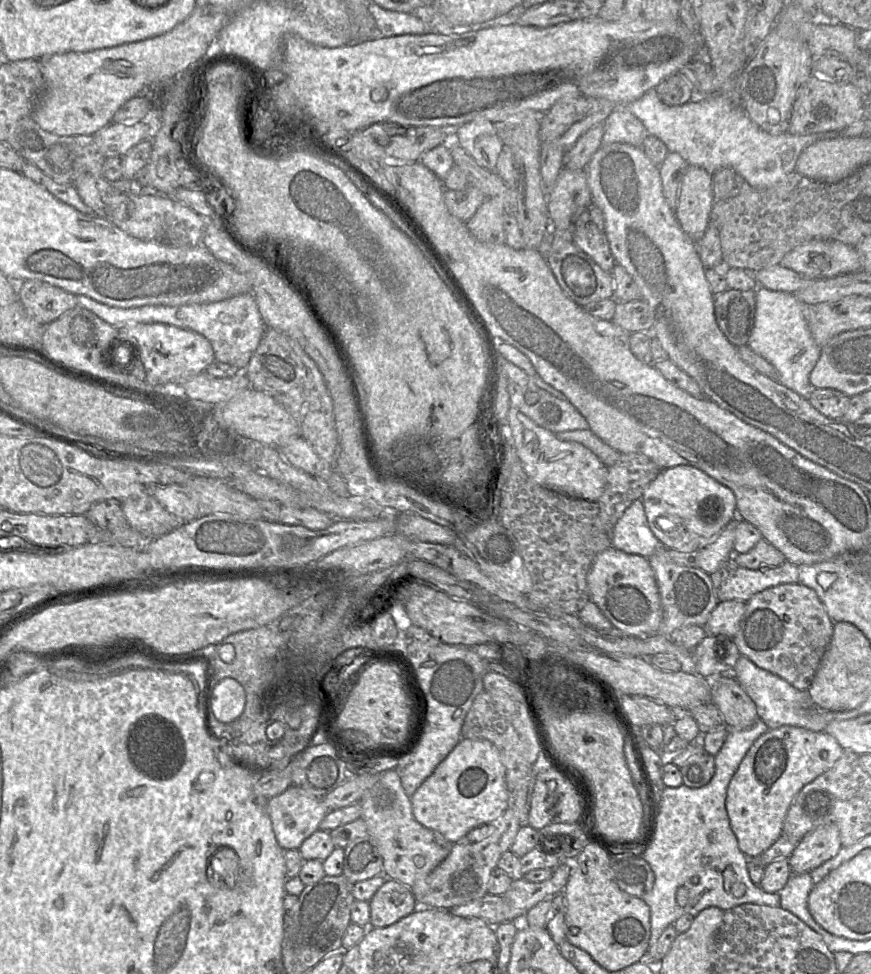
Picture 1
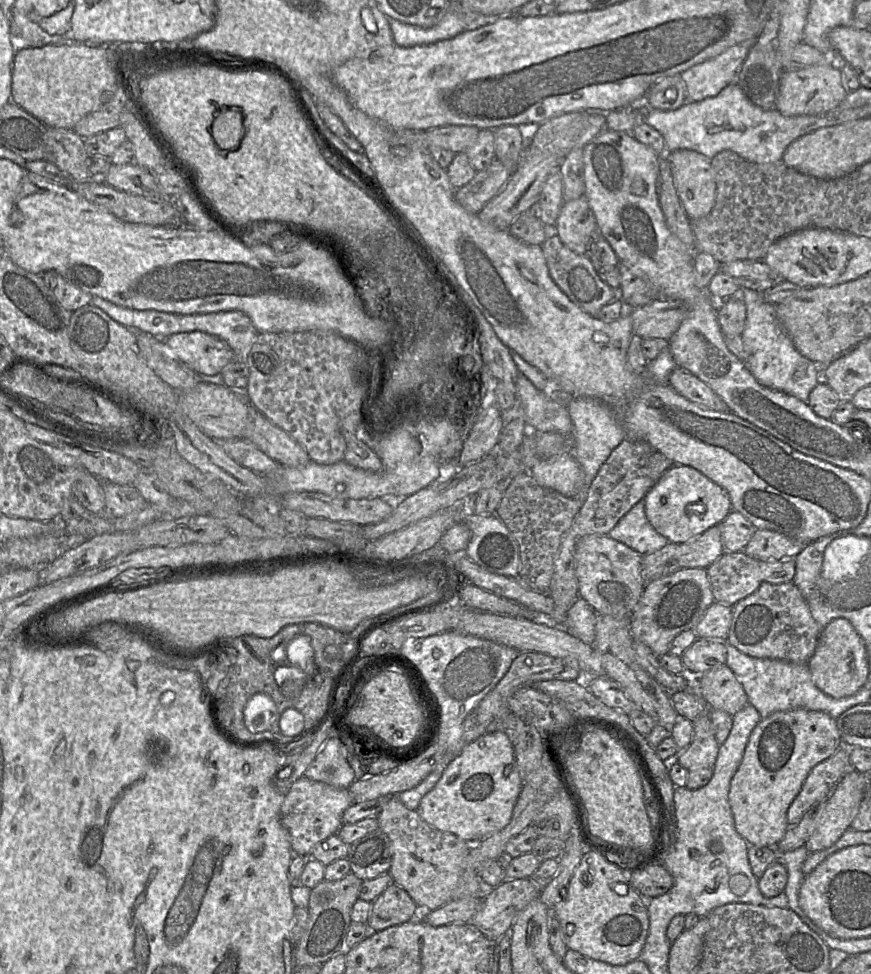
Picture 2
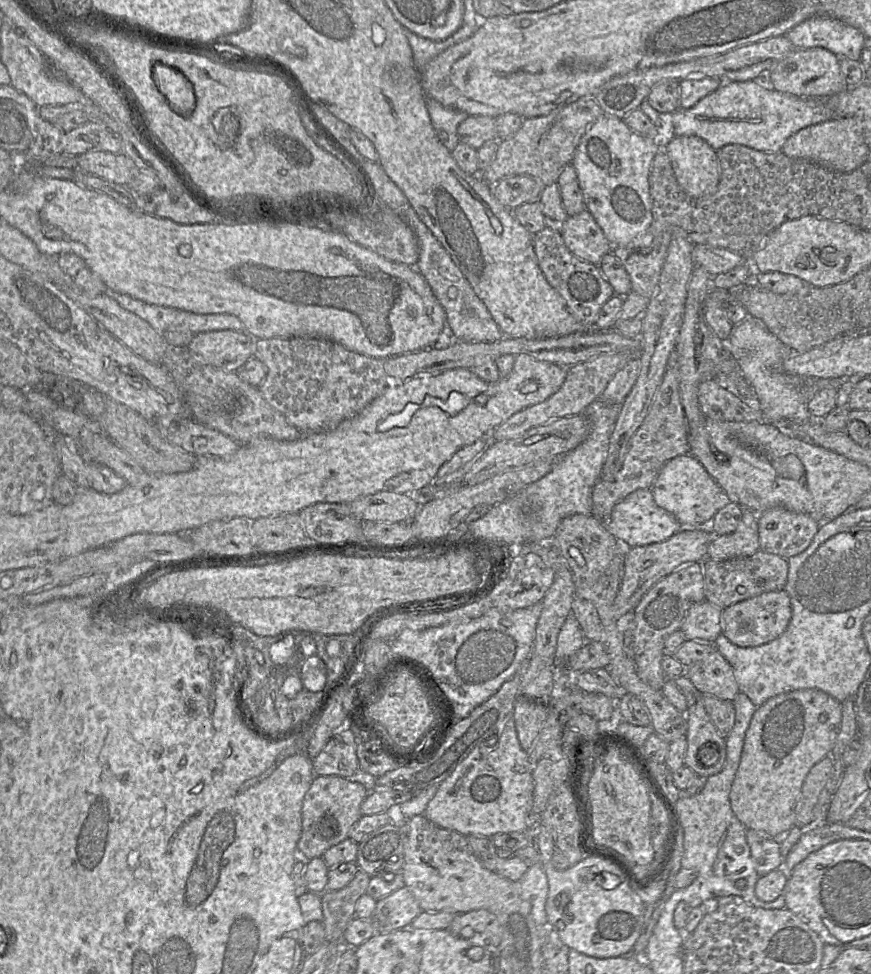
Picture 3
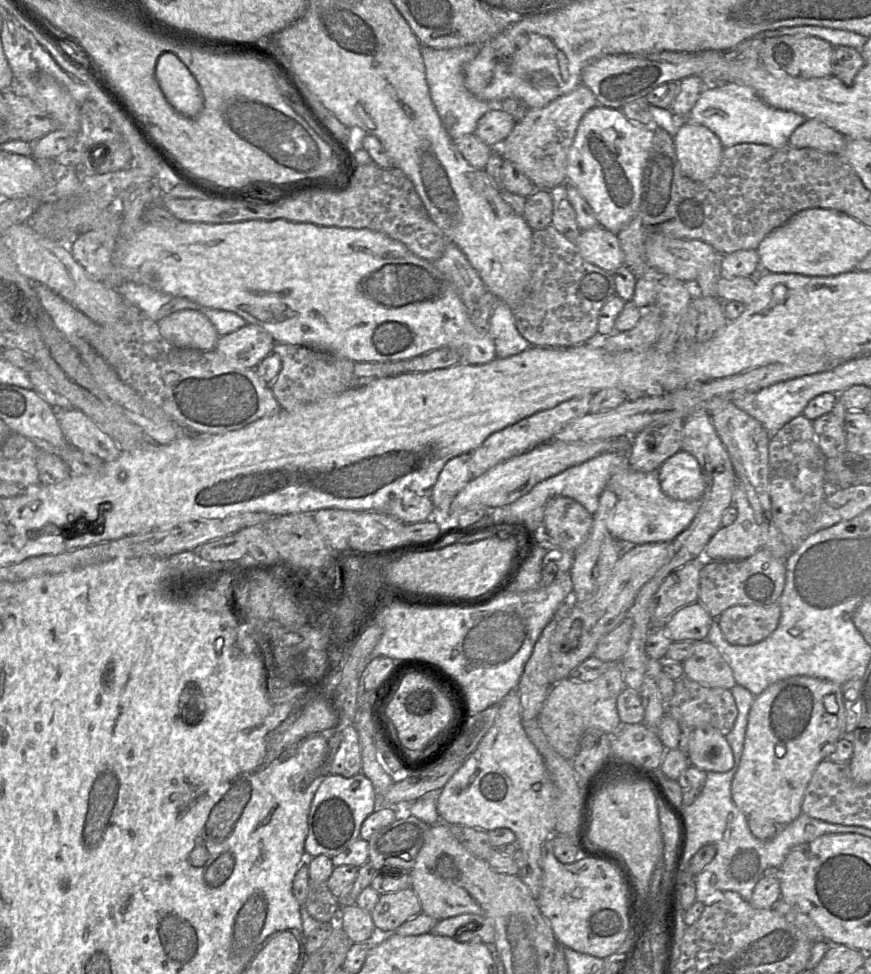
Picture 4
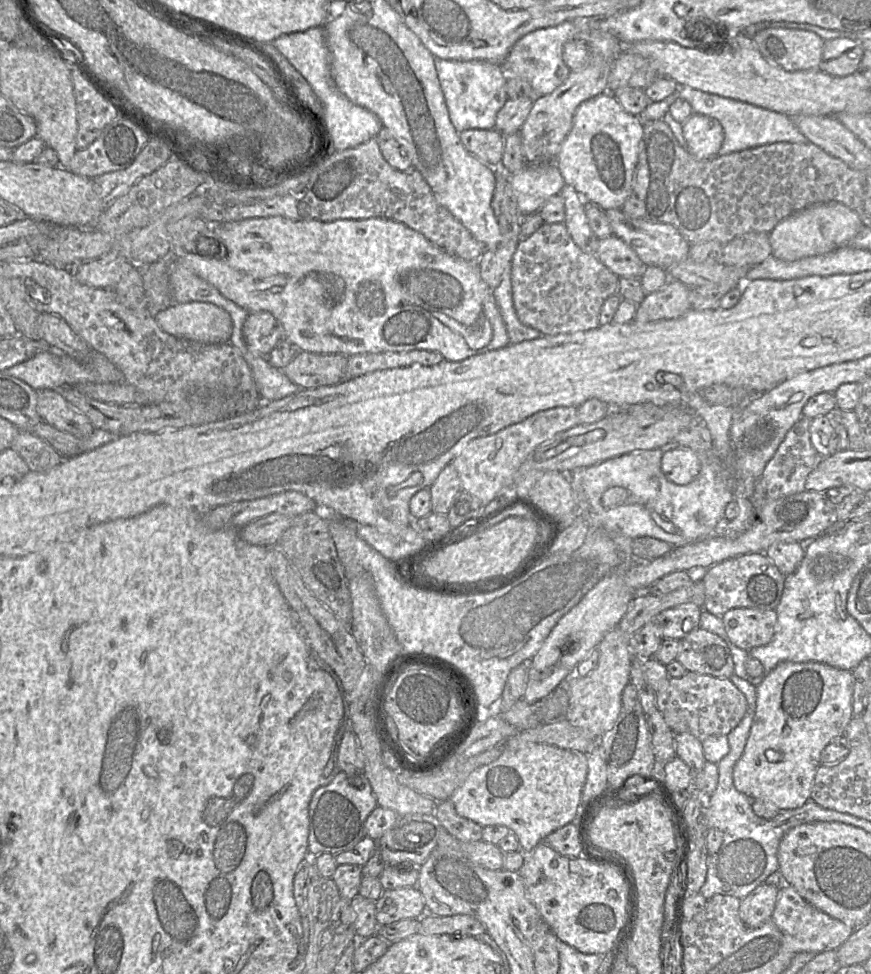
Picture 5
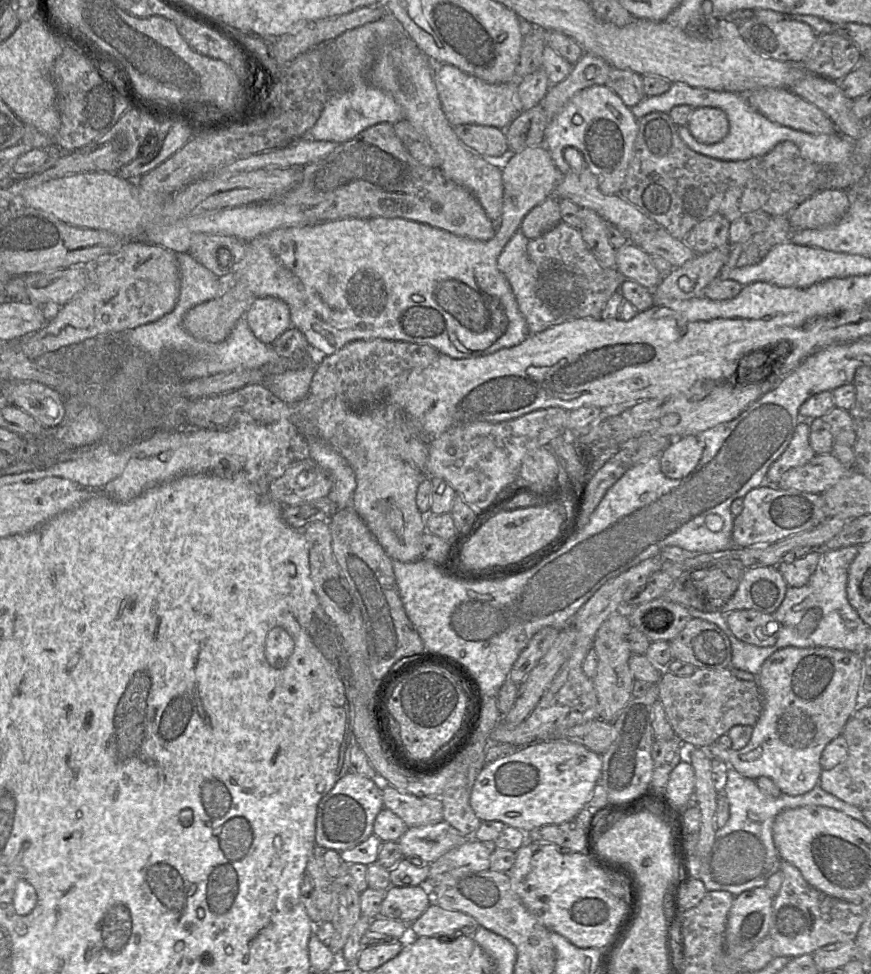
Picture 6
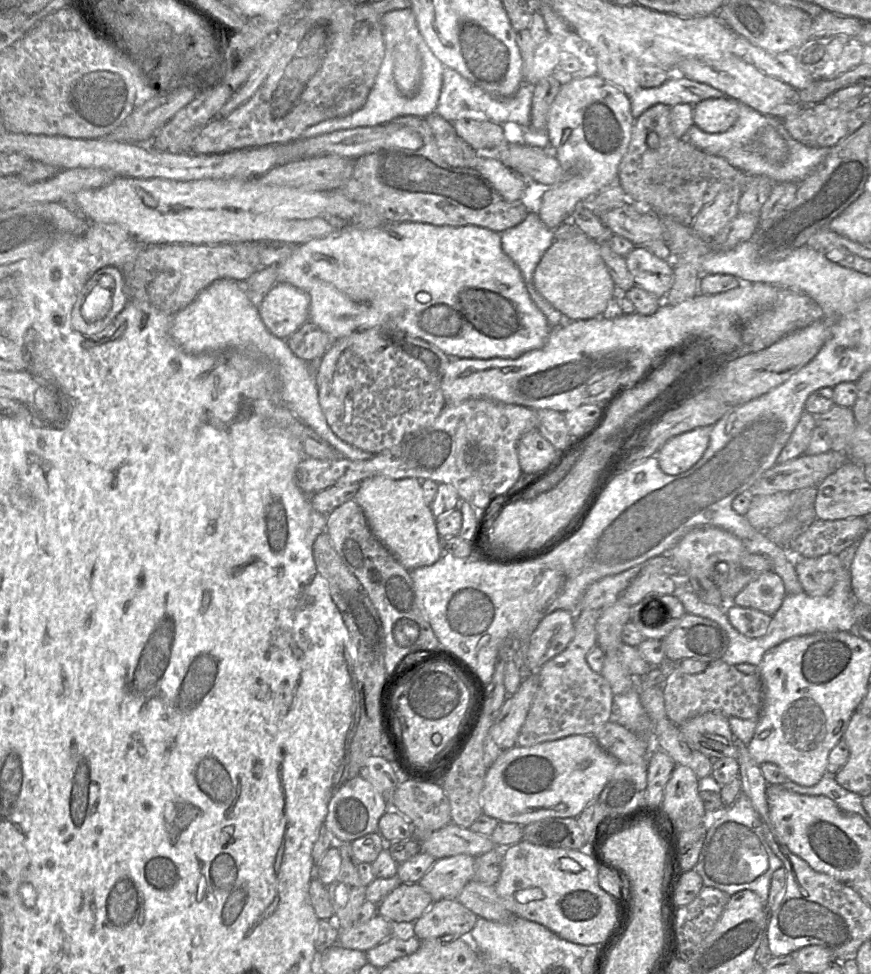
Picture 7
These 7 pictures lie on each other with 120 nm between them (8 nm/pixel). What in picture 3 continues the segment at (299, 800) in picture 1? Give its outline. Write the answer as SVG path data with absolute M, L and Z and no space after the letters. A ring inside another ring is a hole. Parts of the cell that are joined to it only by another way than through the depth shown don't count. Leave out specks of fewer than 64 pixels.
M315 776L302 805L302 832L297 849L309 859L322 857L334 845L347 839L351 827L362 817L360 807L368 791L363 784L340 776Z

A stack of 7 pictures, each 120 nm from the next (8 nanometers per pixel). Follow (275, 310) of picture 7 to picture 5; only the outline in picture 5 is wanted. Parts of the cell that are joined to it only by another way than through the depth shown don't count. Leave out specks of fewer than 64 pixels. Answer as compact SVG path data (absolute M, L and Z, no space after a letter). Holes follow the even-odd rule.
M267 311L250 313L243 324L247 348L255 355L267 356L284 338L280 322Z

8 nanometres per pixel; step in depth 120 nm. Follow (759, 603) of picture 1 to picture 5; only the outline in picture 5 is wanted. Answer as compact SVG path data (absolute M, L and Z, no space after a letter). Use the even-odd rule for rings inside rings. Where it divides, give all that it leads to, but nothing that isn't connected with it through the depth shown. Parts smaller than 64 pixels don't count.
M733 608L721 616L732 644L751 649L768 644L775 633L776 610Z

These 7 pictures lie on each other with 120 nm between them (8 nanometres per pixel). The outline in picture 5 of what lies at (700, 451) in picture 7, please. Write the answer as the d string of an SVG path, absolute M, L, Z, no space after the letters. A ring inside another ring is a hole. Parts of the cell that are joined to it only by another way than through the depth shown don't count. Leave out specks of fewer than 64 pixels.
M669 446L663 449L661 470L672 483L687 485L700 473L701 458L688 447Z

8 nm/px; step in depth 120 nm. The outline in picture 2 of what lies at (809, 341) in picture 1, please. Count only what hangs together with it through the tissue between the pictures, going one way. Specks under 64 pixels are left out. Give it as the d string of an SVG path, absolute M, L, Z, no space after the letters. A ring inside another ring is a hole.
M740 288L736 294L747 307L746 323L741 334L746 353L744 362L761 385L807 403L811 391L820 382L821 367L797 351L778 319L776 305L765 302L762 292Z

